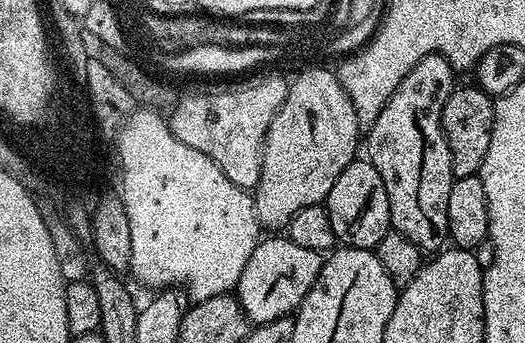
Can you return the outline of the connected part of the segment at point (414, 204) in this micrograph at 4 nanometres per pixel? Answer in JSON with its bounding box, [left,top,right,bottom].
[364,54,456,254]

